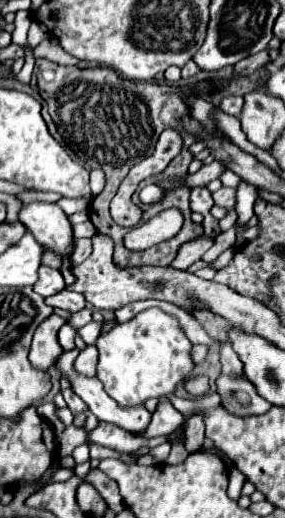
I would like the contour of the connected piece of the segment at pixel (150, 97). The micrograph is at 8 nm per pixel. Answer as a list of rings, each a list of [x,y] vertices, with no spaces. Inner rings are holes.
[[[36,59],[36,77],[38,77],[38,91],[42,99],[48,103],[48,111],[52,121],[58,127],[58,133],[66,141],[66,145],[78,155],[82,163],[86,163],[92,169],[102,169],[106,175],[106,187],[104,191],[92,201],[92,211],[90,211],[90,221],[96,227],[96,233],[110,235],[116,243],[114,249],[114,263],[118,267],[134,267],[134,265],[170,265],[180,249],[180,245],[192,241],[203,235],[202,225],[192,223],[190,219],[189,197],[191,189],[188,187],[174,187],[165,190],[165,197],[162,201],[146,206],[139,199],[139,192],[149,184],[158,185],[162,179],[174,179],[176,177],[186,177],[186,169],[192,161],[190,155],[190,146],[196,142],[192,135],[188,135],[182,124],[180,117],[190,115],[184,99],[192,95],[186,89],[178,87],[168,87],[168,85],[158,85],[158,83],[140,83],[140,81],[128,81],[122,79],[114,69],[108,67],[64,67],[56,65],[46,59]],[[164,129],[177,129],[183,139],[182,151],[170,161],[166,171],[157,176],[149,177],[143,180],[136,192],[133,194],[133,202],[143,210],[143,219],[149,220],[159,212],[176,208],[182,211],[184,215],[184,225],[178,235],[174,235],[168,241],[162,241],[146,251],[128,251],[122,245],[122,239],[128,229],[116,225],[110,217],[110,202],[116,195],[122,179],[128,175],[130,167],[134,163],[140,163],[144,157],[154,153],[156,141]]]

